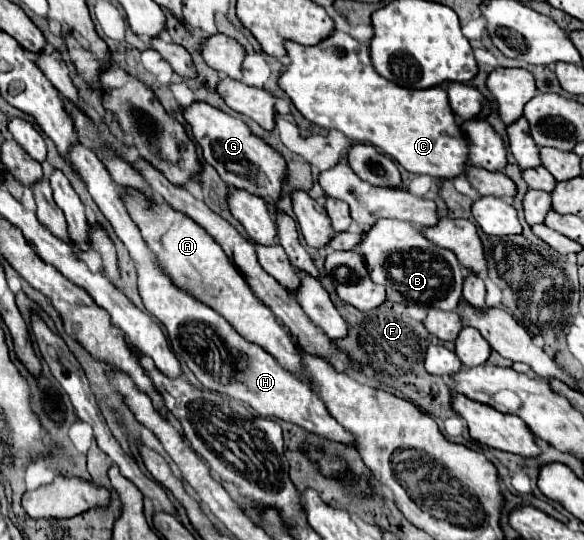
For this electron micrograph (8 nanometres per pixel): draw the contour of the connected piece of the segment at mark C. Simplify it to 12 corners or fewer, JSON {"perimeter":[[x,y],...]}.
{"perimeter":[[341,30],[287,44],[279,86],[309,122],[411,174],[465,174],[443,86],[375,72]]}

